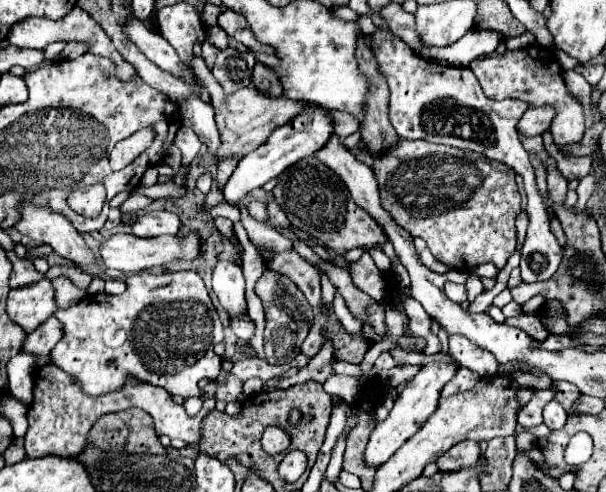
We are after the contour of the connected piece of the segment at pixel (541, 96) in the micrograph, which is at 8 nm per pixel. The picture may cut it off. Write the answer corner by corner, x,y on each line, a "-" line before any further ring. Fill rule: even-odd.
529,45
517,51
505,51
499,55
497,51
485,55
483,59
471,61
469,69
481,83
485,95
489,99
501,101
501,99
521,99
529,107
543,107
551,105
555,109
555,117
551,121
551,135
555,139
555,145
567,145
567,143
578,143
585,135
585,115
583,115
583,105
569,93
565,81
563,81
563,69
557,61
555,51
539,47
539,45

